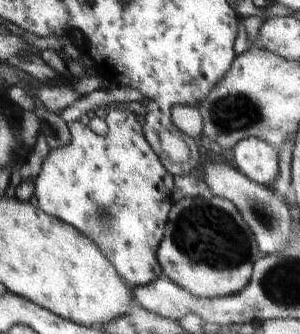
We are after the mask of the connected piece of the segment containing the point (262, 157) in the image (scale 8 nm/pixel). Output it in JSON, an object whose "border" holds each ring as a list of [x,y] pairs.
{"border":[[[244,138],[234,147],[237,169],[256,183],[269,186],[279,176],[279,153],[258,138]]]}

